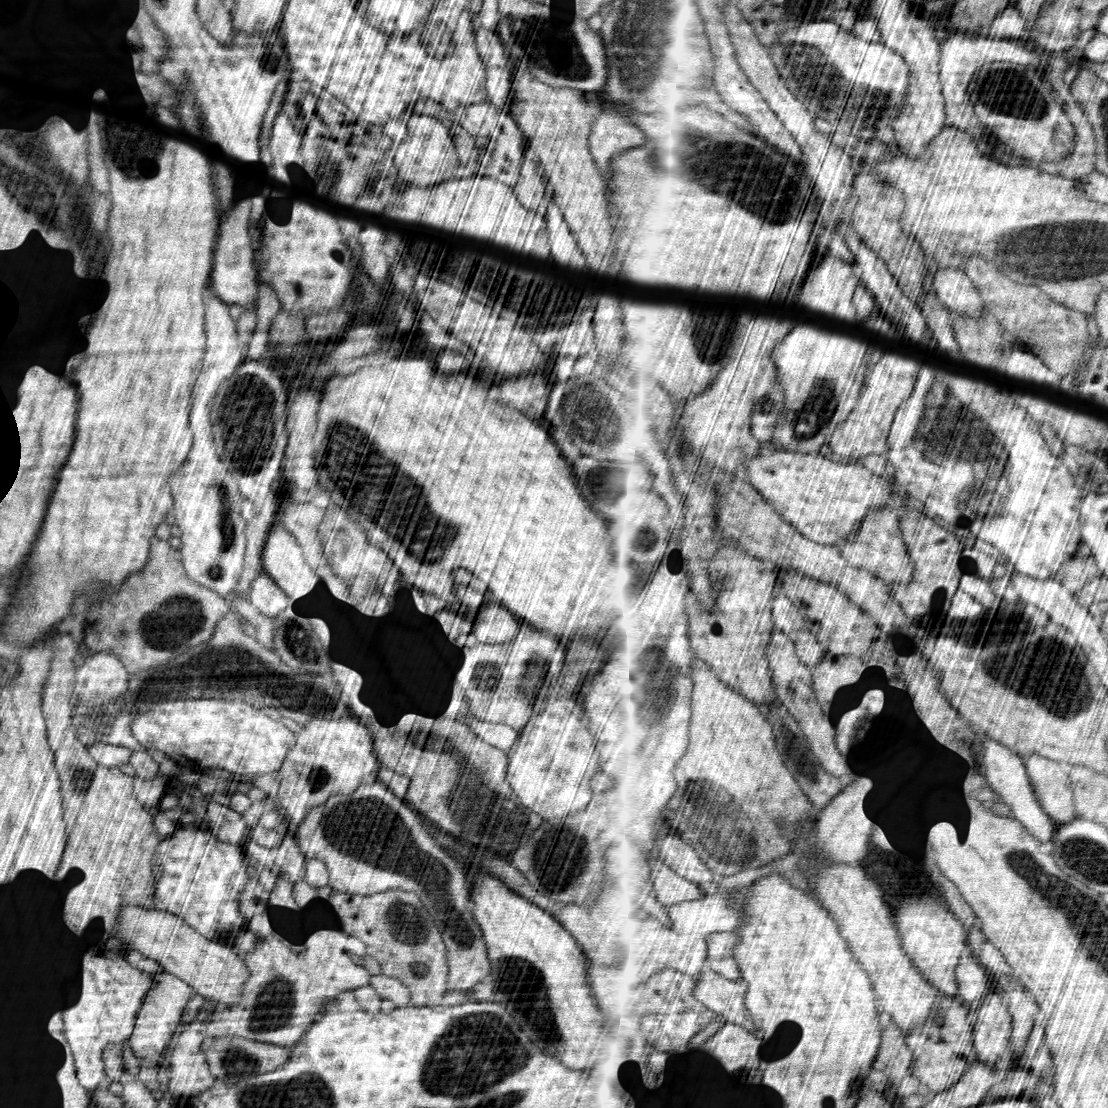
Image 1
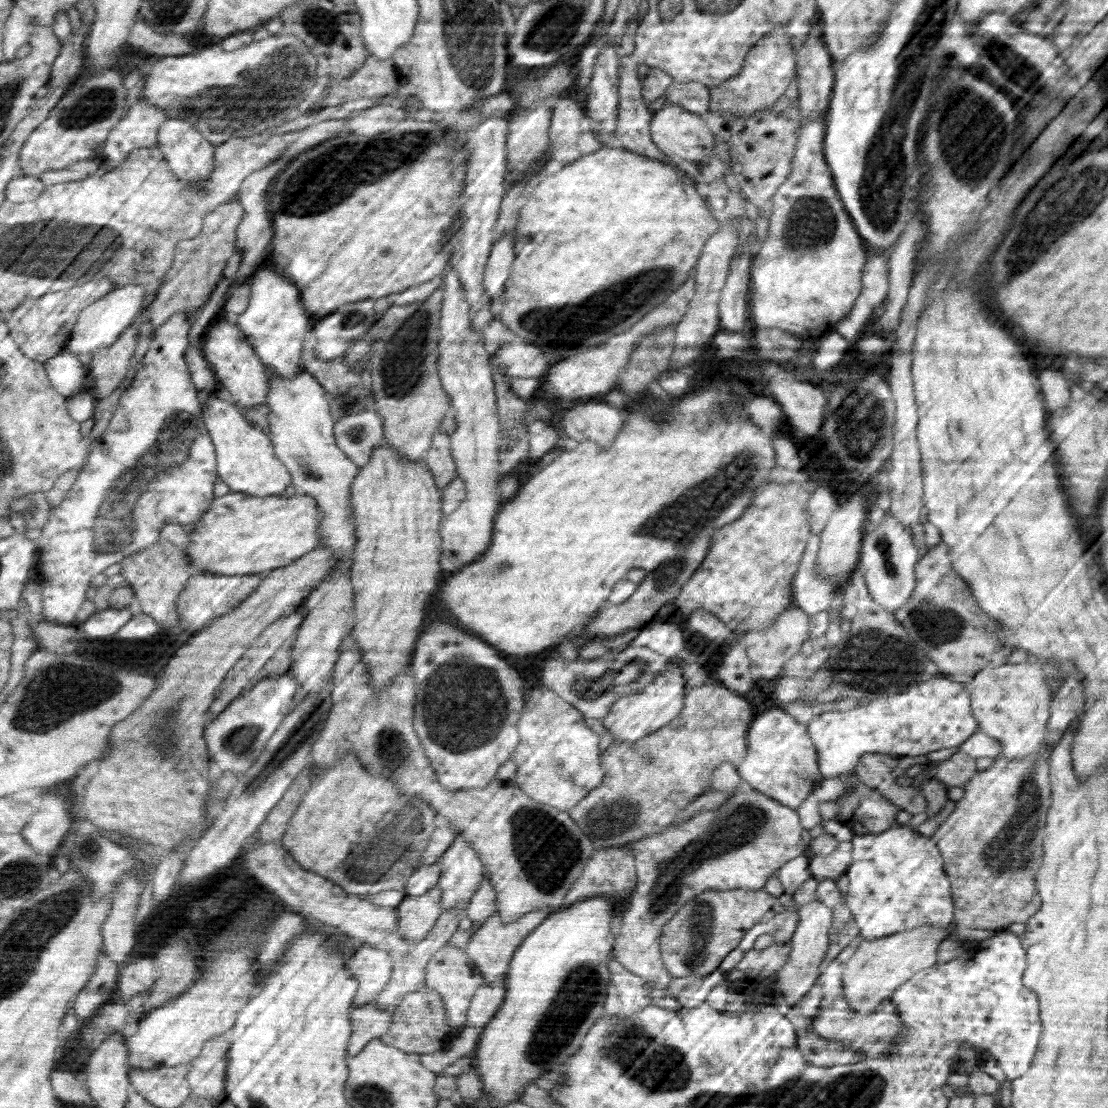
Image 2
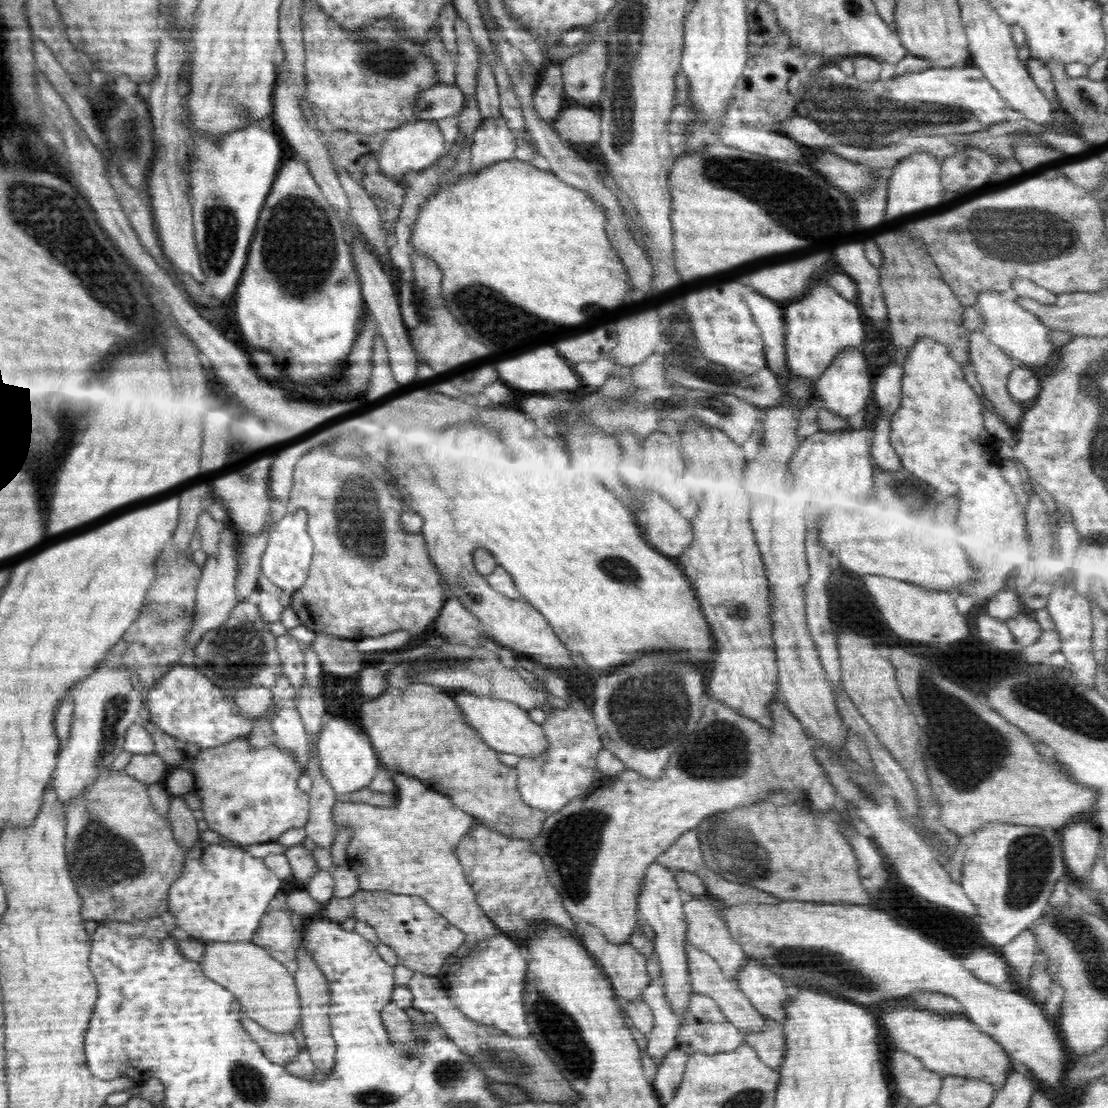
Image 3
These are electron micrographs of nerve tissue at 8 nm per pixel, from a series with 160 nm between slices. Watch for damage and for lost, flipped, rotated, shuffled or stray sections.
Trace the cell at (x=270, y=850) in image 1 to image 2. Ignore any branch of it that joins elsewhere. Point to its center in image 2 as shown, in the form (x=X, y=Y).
(x=830, y=866)

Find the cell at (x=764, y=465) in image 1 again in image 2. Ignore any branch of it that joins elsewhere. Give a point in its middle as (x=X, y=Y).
(x=241, y=535)

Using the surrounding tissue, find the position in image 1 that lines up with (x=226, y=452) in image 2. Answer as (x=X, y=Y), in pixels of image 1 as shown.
(x=889, y=419)

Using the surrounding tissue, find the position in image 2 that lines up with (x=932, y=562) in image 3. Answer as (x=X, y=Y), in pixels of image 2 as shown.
(x=183, y=566)

